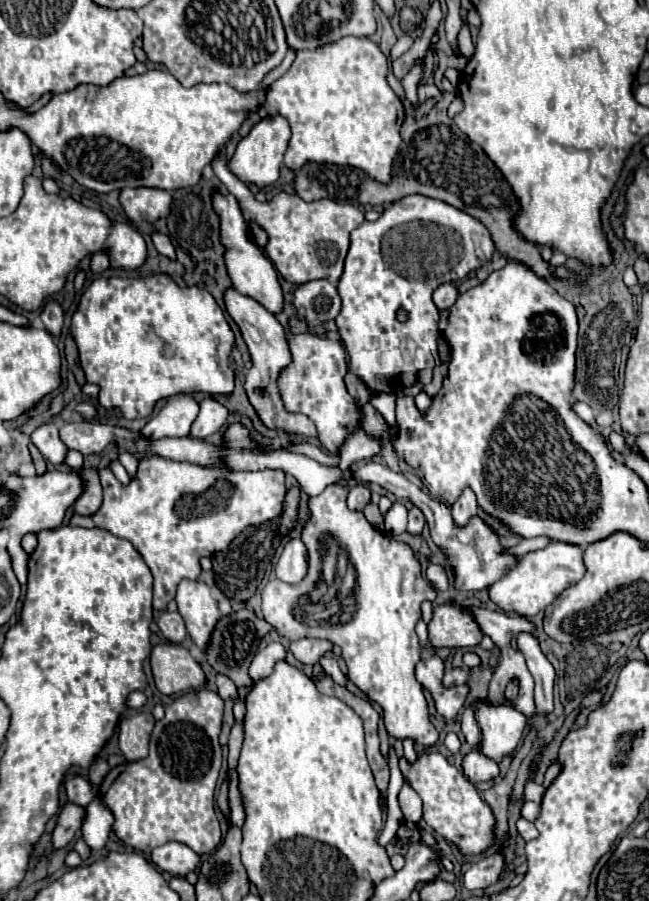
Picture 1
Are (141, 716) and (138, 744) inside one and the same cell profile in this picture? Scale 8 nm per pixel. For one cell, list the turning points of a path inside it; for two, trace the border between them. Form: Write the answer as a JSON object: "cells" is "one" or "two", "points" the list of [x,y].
{"cells":"one","points":[[132,729]]}

